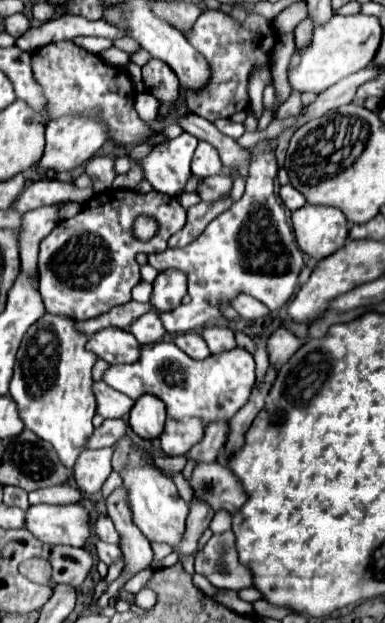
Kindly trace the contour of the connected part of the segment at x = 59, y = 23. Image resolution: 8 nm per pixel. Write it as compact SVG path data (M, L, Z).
M58 16L36 28L30 28L22 36L18 36L16 46L26 52L34 52L50 42L74 40L78 36L104 36L104 38L116 40L116 38L126 36L126 32L122 28L116 28L108 20L90 22L82 16Z

